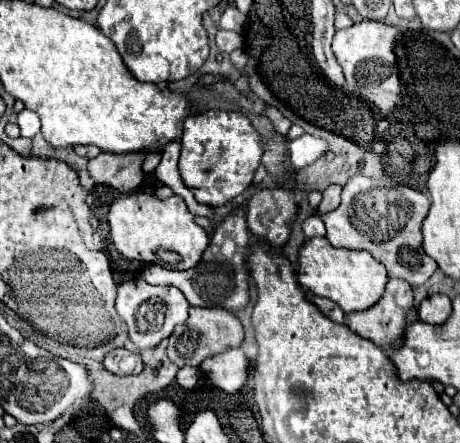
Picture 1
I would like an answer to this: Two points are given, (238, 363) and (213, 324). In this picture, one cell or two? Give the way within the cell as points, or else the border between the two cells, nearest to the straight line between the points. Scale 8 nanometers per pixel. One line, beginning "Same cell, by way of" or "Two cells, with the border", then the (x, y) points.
Two cells, with the border (200, 368), (200, 364), (202, 364), (202, 362), (205, 361), (205, 359), (208, 359), (213, 355), (223, 353), (223, 351), (228, 351), (241, 346)

